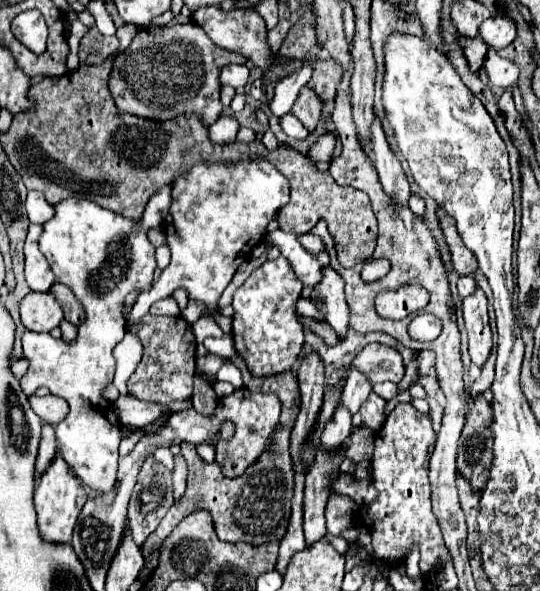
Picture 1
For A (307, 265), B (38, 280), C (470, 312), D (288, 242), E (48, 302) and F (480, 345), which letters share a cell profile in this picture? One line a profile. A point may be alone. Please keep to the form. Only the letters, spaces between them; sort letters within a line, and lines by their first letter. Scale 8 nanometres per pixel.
A D
B
C F
E

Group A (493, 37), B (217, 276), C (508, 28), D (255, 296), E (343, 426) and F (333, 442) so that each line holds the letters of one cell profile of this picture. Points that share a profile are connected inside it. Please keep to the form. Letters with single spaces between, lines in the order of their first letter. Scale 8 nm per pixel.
A C
B
D
E F

